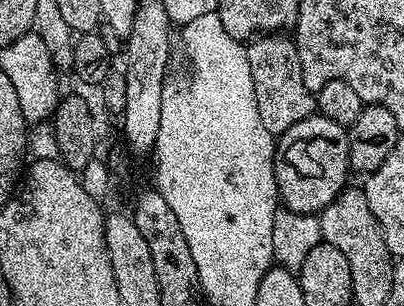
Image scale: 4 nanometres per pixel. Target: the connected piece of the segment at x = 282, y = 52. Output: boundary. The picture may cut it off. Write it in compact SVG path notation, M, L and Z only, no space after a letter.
M262 34L247 43L249 73L256 93L257 110L268 132L282 135L316 110L315 95L304 86L300 70L298 48L291 37L284 34Z

